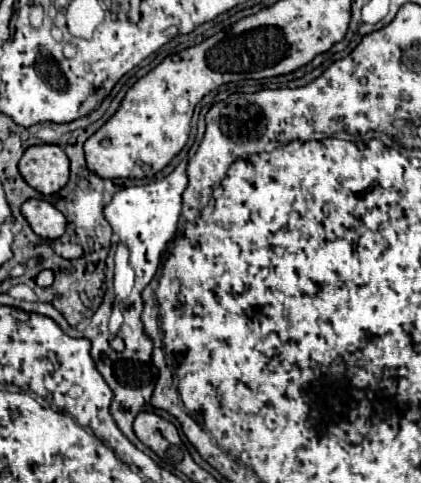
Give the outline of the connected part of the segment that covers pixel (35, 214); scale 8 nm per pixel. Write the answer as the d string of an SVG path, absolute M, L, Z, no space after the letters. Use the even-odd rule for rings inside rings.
M27 200L21 206L21 212L33 232L45 240L57 240L63 236L67 220L65 216L45 200Z

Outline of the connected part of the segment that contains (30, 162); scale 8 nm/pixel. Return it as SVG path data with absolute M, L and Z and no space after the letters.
M53 144L31 146L25 150L19 172L29 186L49 196L59 192L69 180L69 158L67 154Z

